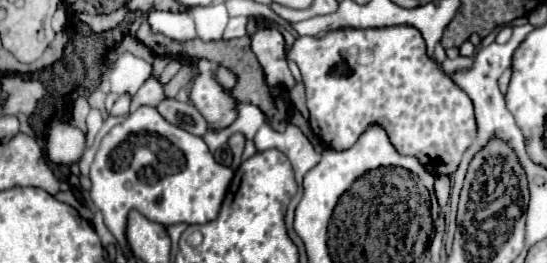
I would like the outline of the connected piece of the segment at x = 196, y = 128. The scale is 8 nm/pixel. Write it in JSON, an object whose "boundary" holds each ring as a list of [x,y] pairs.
{"boundary":[[[163,100],[163,102],[157,106],[157,110],[159,110],[159,114],[161,114],[167,122],[171,122],[171,124],[175,124],[175,126],[179,126],[179,128],[195,134],[195,136],[205,136],[205,134],[209,132],[207,120],[205,120],[205,118],[201,116],[201,112],[199,112],[193,104],[189,104],[189,102]]]}

